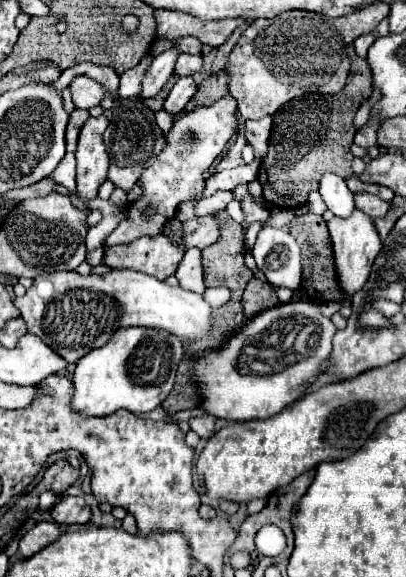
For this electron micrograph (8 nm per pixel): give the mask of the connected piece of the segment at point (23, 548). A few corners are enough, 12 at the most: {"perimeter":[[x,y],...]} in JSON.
{"perimeter":[[39,522],[21,538],[23,558],[53,544],[63,530],[53,522]]}

